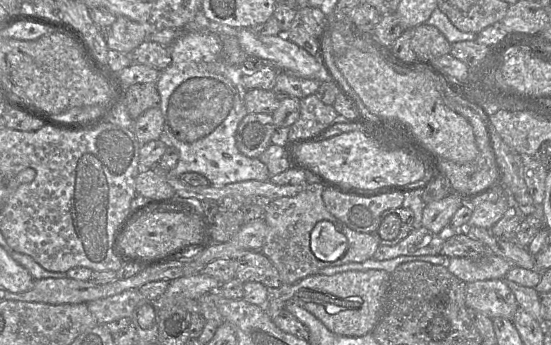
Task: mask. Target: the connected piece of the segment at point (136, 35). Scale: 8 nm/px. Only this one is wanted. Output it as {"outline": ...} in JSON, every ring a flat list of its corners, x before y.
{"outline":[[124,16,116,17,115,22,104,31,104,35,109,50,128,55,147,40,145,28]]}

